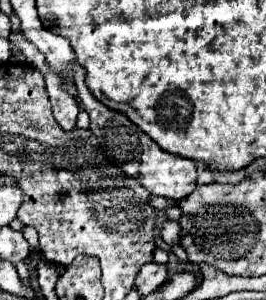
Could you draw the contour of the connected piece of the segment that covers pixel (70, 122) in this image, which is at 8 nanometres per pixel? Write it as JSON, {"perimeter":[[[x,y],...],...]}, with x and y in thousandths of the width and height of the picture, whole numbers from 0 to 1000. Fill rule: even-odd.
{"perimeter":[[[211,250],[162,253],[173,283],[173,303],[188,317],[188,343],[195,343],[195,370],[203,390],[218,403],[218,417],[241,437],[271,437],[286,430],[286,390],[301,377],[301,357],[286,343],[286,330],[271,330],[271,317],[256,317],[233,297],[233,270]]]}

